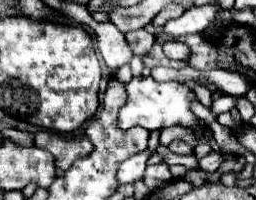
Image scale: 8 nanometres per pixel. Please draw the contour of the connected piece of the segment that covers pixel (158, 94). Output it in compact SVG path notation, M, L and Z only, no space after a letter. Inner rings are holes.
M147 76L147 78L133 78L129 84L125 84L125 88L127 88L127 102L119 110L119 126L123 130L133 128L133 126L143 126L147 130L159 130L165 126L181 126L181 128L193 130L197 138L197 152L195 152L197 160L201 160L203 156L211 152L211 144L205 138L207 130L197 122L199 118L191 110L191 102L195 102L197 96L189 86L179 84L179 82L157 82L153 76Z

